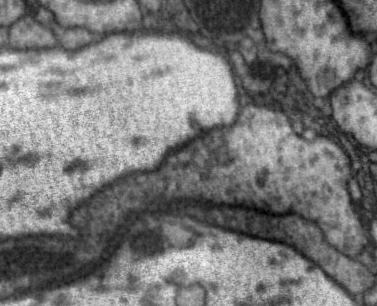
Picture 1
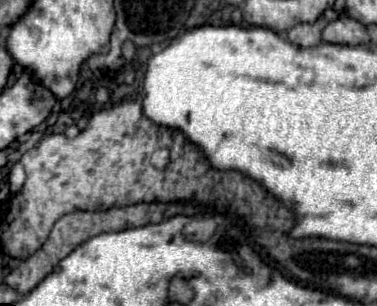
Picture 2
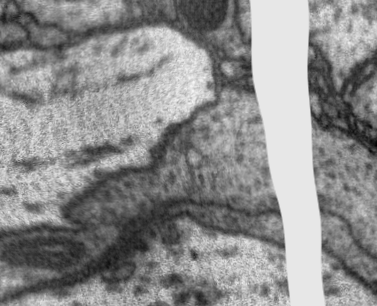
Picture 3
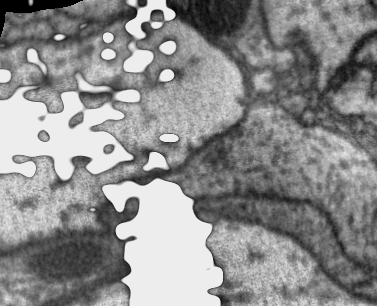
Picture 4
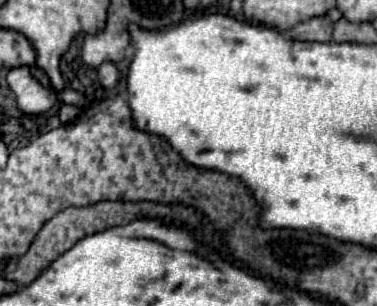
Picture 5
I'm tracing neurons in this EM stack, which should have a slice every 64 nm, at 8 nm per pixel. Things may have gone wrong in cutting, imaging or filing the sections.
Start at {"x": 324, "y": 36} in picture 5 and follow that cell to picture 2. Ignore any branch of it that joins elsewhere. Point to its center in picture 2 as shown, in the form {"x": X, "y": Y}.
{"x": 308, "y": 36}

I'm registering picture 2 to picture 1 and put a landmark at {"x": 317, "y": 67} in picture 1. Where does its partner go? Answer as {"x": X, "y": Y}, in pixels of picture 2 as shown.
{"x": 63, "y": 69}

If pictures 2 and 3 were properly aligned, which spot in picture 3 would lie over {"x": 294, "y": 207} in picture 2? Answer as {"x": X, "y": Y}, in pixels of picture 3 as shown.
{"x": 53, "y": 202}

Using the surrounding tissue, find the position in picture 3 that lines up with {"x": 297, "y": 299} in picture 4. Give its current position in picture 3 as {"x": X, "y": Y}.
{"x": 283, "y": 296}

